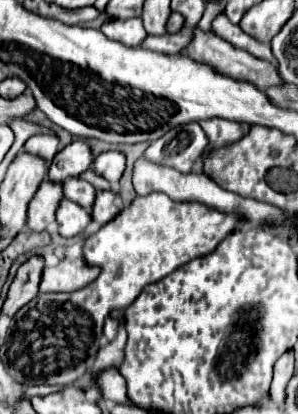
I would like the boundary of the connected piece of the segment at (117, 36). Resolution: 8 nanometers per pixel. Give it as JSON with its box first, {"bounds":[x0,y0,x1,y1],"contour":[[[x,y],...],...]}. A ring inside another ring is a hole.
{"bounds":[101,18,145,48],"contour":[[[129,18],[129,20],[107,20],[103,26],[101,26],[101,32],[111,38],[111,40],[117,40],[125,46],[131,46],[131,48],[139,48],[145,40],[145,28],[143,28],[143,22],[141,18]]]}

